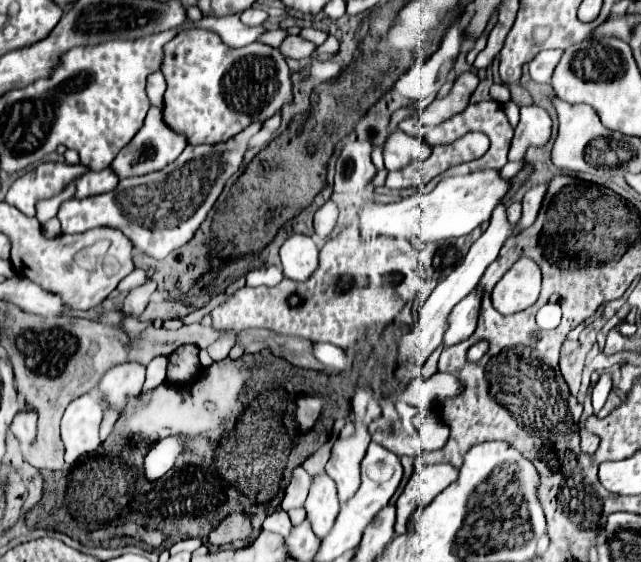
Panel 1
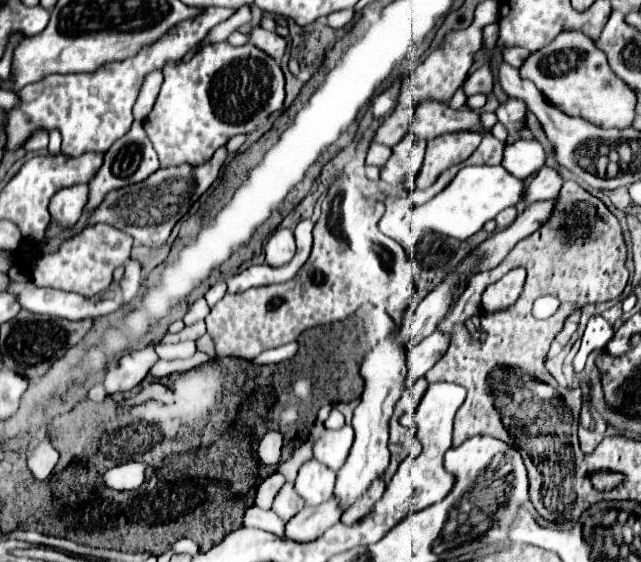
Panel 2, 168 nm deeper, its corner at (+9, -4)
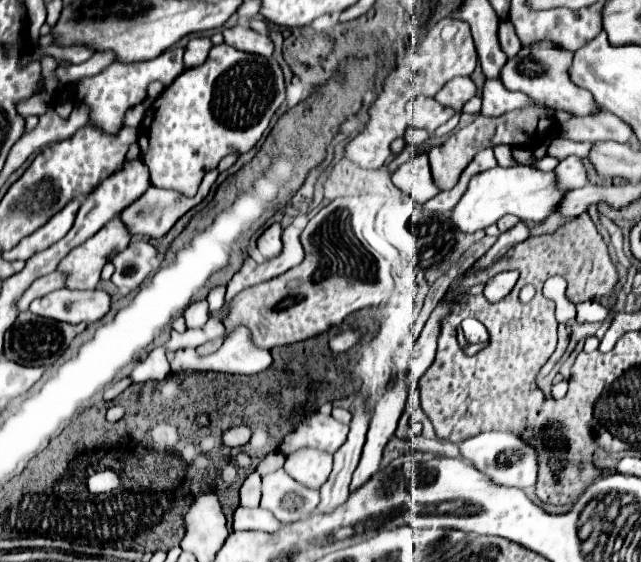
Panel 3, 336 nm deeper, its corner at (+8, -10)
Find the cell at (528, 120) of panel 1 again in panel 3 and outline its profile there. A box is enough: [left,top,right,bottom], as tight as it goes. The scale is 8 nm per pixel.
[482,79,542,117]

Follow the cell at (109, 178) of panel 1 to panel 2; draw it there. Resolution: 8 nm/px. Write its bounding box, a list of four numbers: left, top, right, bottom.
[49,185,89,225]

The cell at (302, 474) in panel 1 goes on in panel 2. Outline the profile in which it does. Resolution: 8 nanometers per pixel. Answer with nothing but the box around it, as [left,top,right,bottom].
[255,473,285,509]

